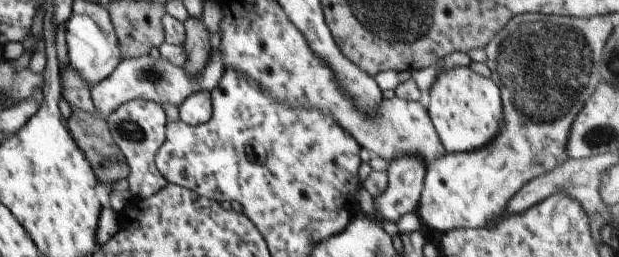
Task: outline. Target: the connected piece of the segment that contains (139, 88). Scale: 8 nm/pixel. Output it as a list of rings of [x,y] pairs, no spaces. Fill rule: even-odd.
[[[152,48],[145,56],[121,59],[110,72],[110,75],[90,87],[89,94],[95,111],[105,118],[130,100],[143,99],[160,105],[171,103],[178,107],[186,97],[195,91],[209,92],[218,83],[222,74],[223,63],[219,49],[214,57],[209,55],[209,60],[200,75],[190,78],[181,67],[168,63],[162,59],[156,48]]]

